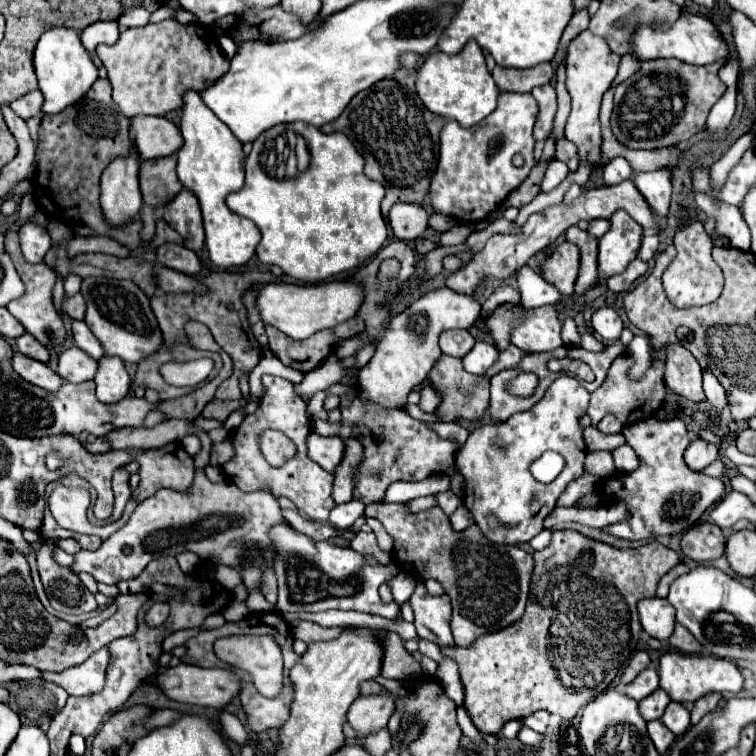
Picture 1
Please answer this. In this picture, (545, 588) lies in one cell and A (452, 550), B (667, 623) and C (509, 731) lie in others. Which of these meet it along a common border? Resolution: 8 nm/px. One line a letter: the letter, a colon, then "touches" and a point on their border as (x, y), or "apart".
A: touches (511, 622)
B: touches (638, 613)
C: touches (505, 723)

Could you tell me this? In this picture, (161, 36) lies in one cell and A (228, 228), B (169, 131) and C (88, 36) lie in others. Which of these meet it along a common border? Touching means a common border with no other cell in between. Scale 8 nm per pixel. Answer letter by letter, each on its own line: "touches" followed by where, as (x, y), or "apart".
A: touches (185, 92)
B: touches (148, 115)
C: touches (107, 44)

